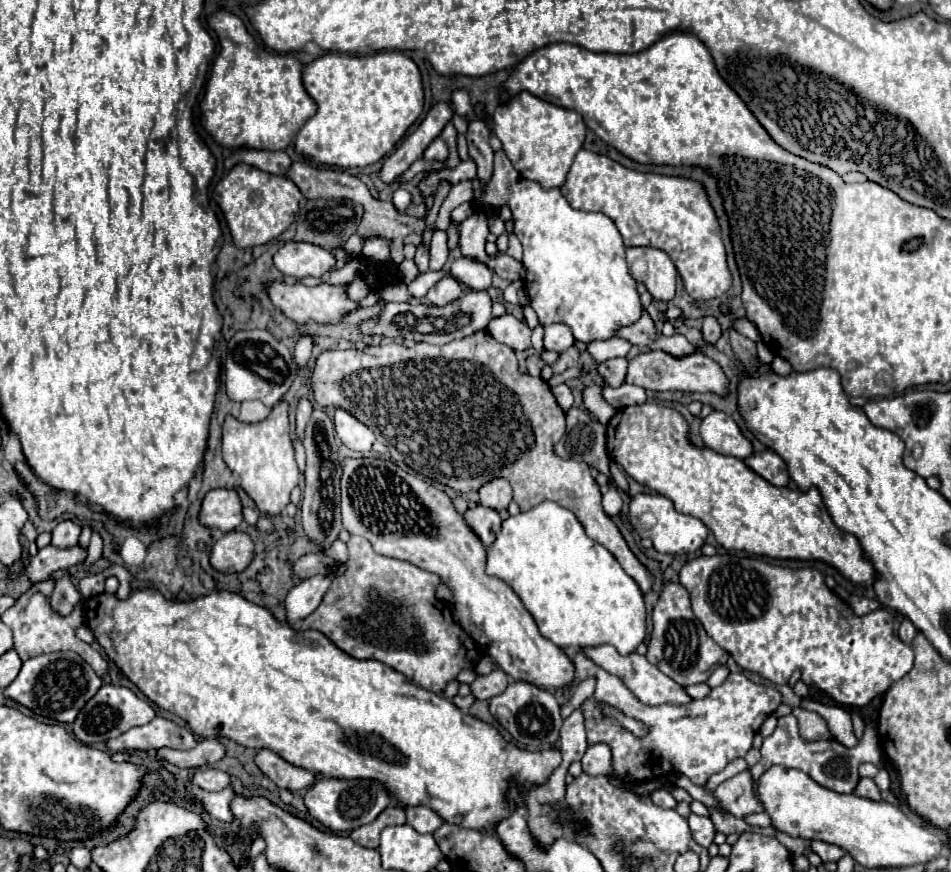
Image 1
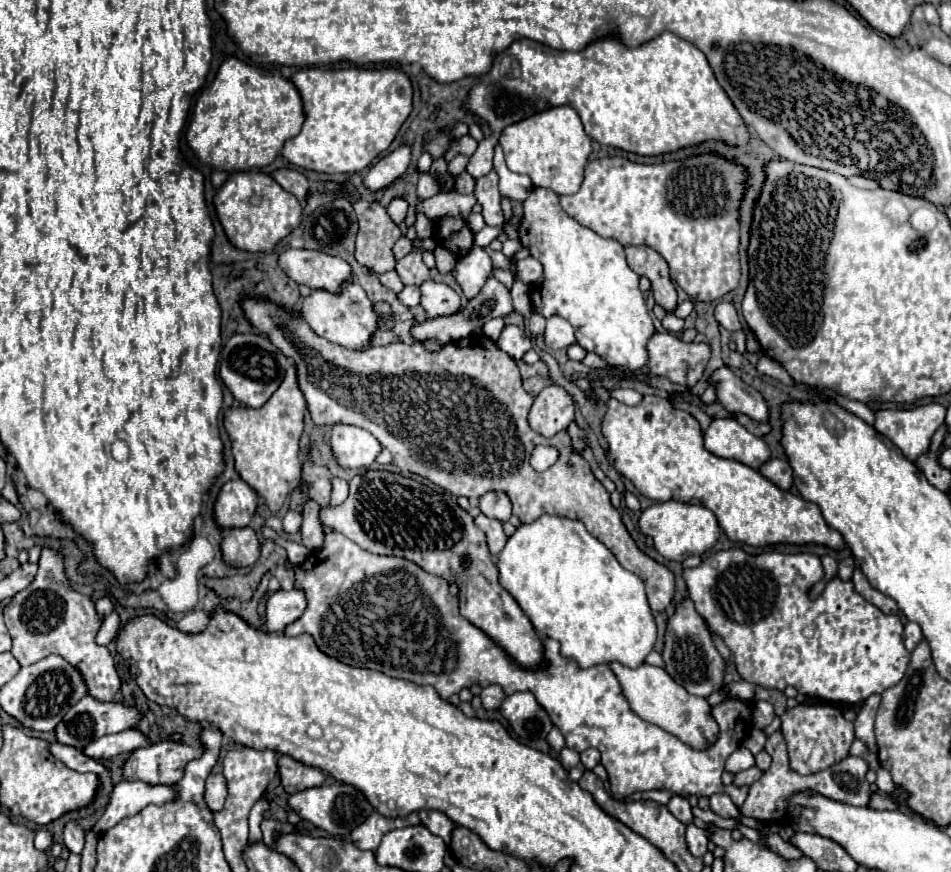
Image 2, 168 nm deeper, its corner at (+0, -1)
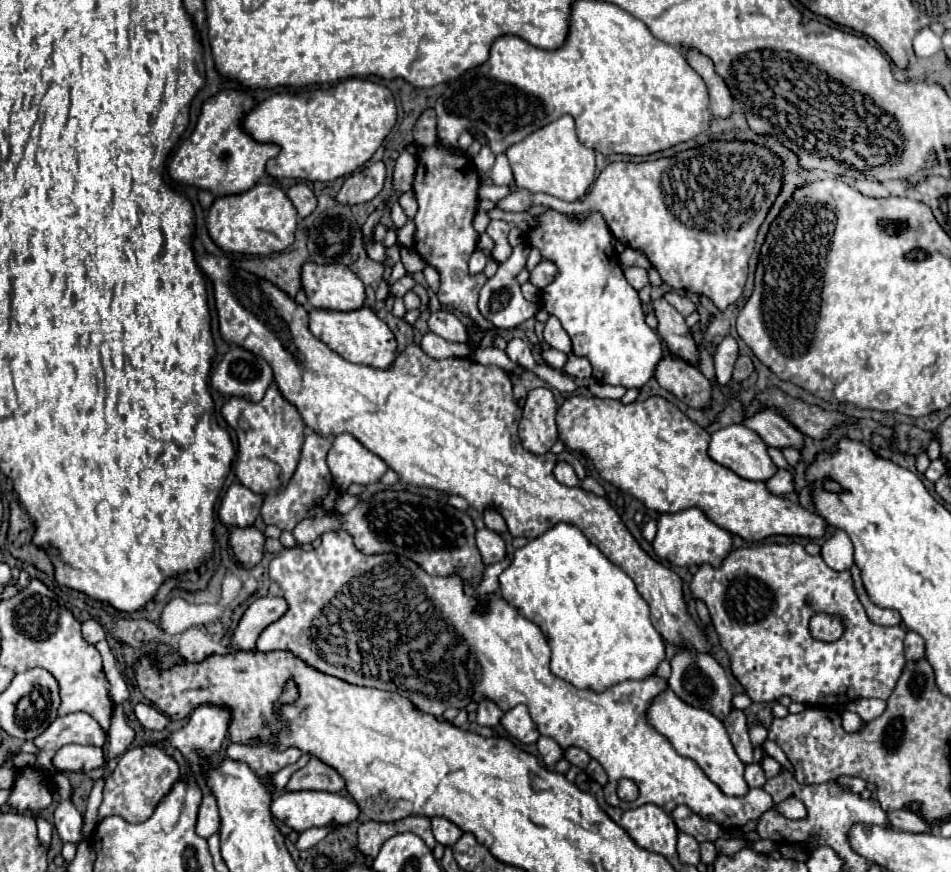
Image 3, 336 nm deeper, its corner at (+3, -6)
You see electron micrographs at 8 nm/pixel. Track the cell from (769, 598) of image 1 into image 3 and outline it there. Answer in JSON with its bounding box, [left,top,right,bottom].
[691,543,905,705]

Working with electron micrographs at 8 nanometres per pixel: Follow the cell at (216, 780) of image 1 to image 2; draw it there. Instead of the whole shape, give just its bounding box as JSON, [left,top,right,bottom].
[204,774,228,810]

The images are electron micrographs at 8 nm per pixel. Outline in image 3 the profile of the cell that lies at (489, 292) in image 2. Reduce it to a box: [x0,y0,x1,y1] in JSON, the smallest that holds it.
[479,245,537,329]

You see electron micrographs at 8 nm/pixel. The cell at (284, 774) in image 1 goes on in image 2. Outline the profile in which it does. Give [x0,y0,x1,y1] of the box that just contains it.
[280,756,324,794]

